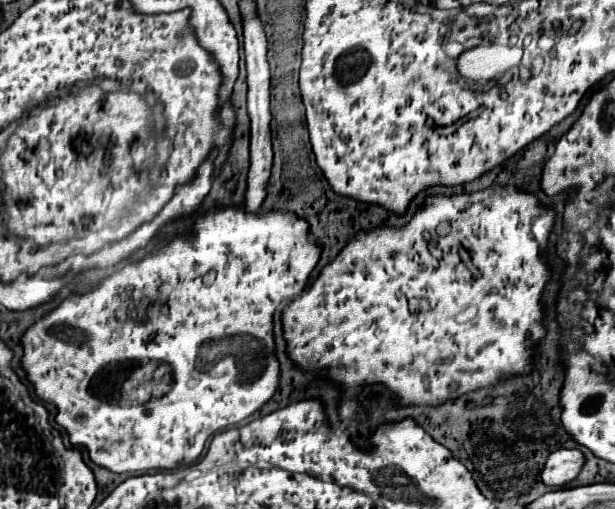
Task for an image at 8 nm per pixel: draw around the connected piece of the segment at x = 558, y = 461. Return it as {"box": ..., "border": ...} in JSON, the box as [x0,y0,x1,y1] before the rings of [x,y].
{"box":[542,450,584,486],"border":[[[556,450],[542,470],[542,480],[548,486],[564,486],[578,476],[582,464],[584,456],[580,450]]]}

